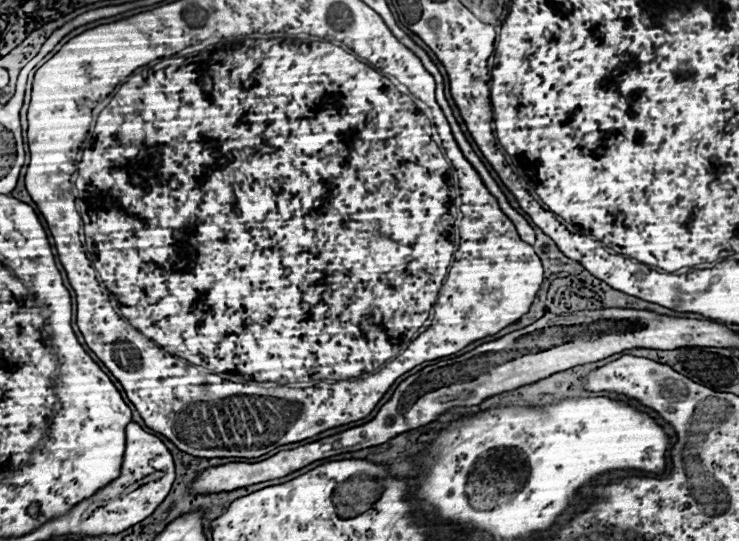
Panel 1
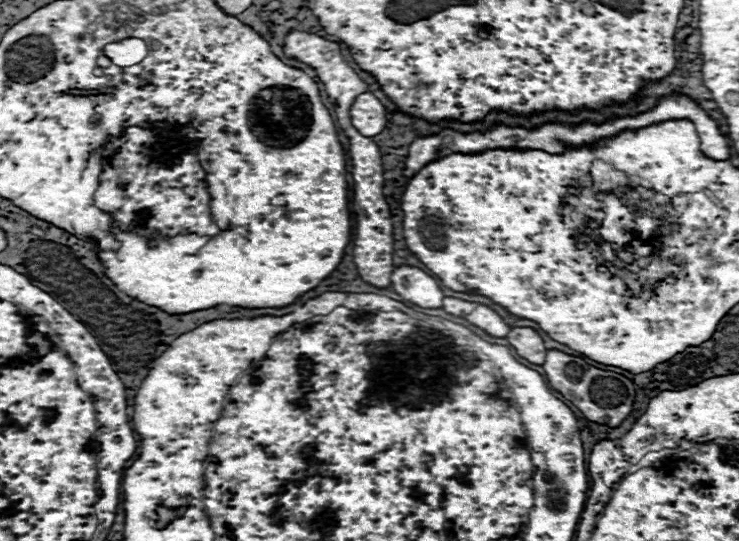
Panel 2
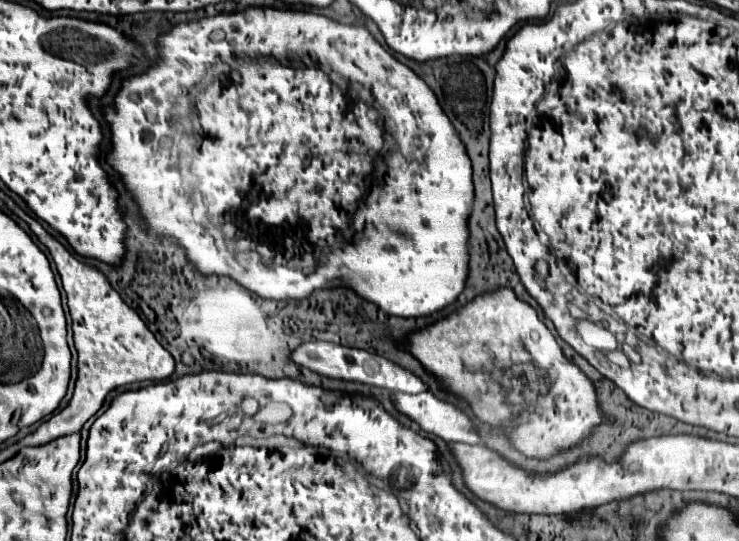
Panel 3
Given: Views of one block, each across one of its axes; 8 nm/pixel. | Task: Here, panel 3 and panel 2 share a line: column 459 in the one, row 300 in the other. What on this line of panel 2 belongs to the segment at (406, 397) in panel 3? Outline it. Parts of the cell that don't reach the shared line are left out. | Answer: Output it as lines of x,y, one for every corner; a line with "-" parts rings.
398,266
392,272
392,290
404,300
422,308
442,308
442,290
432,276
412,266

